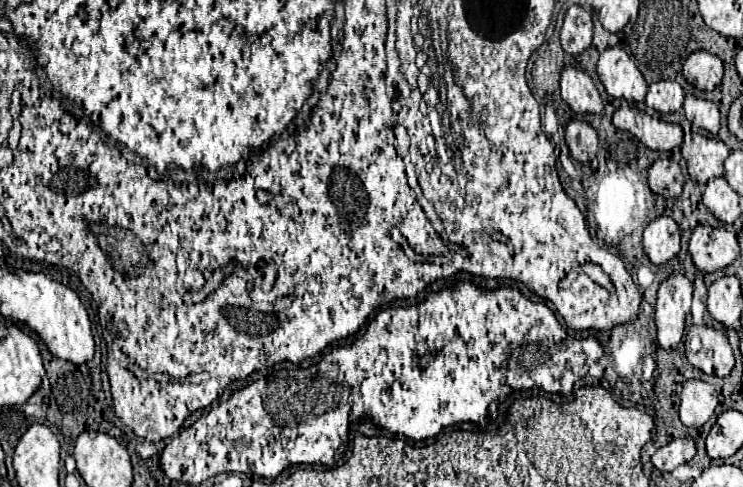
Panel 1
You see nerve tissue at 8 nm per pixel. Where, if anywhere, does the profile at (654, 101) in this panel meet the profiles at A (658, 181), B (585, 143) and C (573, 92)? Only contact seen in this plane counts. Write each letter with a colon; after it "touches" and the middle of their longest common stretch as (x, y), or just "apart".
A: apart
B: apart
C: apart

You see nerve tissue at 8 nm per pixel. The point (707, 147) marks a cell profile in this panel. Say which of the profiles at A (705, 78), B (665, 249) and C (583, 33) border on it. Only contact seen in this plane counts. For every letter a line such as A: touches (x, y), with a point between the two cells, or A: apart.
A: apart
B: apart
C: apart

